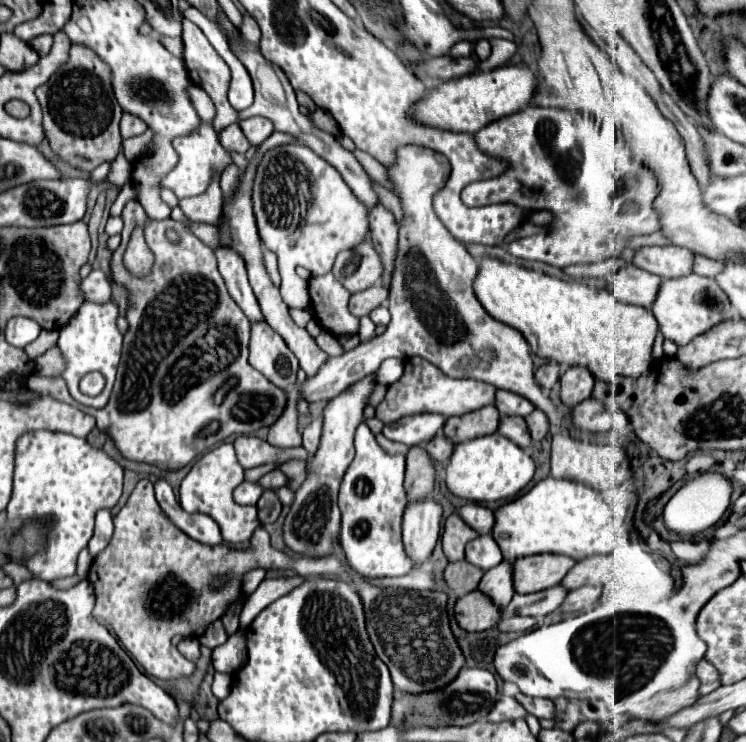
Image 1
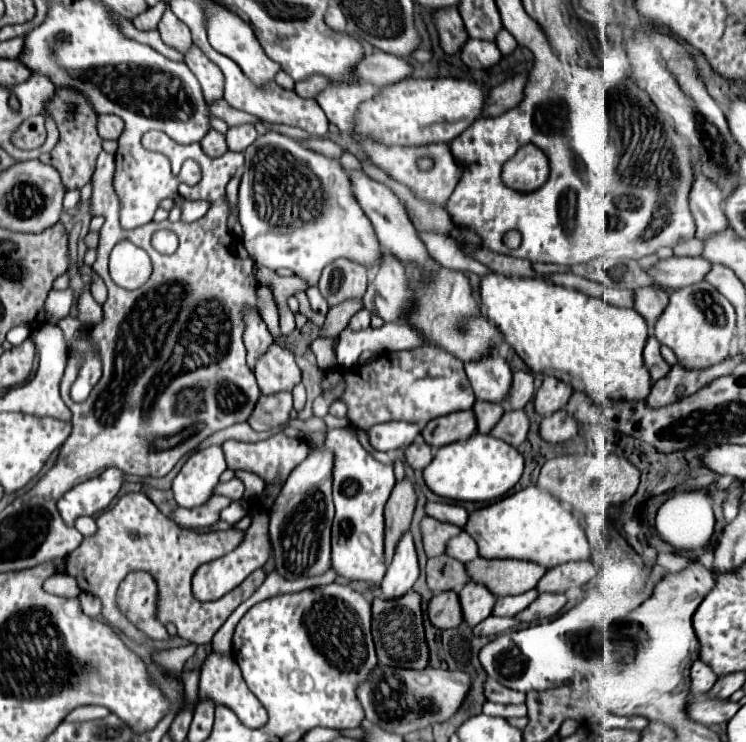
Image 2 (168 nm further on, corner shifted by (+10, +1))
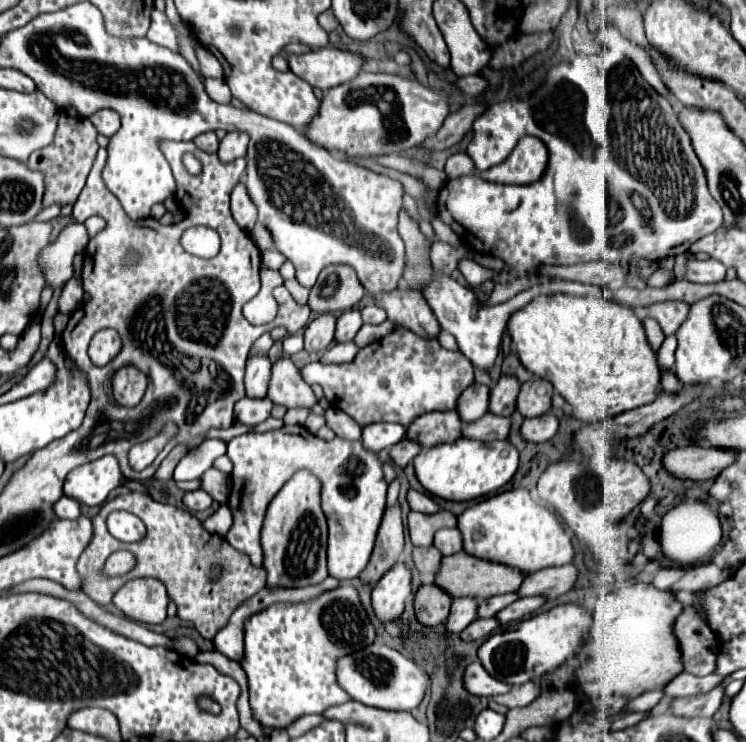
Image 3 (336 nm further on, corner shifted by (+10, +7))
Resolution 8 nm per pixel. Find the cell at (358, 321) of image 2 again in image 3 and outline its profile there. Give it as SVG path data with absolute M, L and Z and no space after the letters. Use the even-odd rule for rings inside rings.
M350 309L350 311L340 313L340 317L338 317L338 321L336 321L334 341L336 341L336 343L352 341L360 327L362 327L362 317L360 317L360 311L358 311L358 309Z

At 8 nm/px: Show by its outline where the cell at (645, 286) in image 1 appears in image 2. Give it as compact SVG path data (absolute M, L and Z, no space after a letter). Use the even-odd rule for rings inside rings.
M640 287L634 289L634 309L646 319L648 325L652 325L662 309L668 303L668 293L660 287Z

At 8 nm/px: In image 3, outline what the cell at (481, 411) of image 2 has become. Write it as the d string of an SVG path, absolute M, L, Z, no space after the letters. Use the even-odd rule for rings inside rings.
M472 383L460 393L456 413L462 417L462 423L472 423L488 413L488 393L490 389L484 383Z

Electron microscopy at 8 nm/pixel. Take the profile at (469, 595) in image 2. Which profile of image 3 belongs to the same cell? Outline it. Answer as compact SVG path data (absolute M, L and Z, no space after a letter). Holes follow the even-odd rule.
M470 597L454 599L450 615L446 619L446 631L460 633L462 629L466 629L476 619L476 609L478 609L476 599L470 599Z

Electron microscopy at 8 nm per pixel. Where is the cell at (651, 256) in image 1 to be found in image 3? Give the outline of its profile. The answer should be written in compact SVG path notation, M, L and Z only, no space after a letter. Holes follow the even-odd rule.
M690 259L686 265L686 279L692 283L720 283L726 279L726 265L714 259Z

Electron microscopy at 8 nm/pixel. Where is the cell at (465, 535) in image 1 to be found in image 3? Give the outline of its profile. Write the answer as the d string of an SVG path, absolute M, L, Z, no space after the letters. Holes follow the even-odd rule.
M410 511L408 513L408 531L412 545L428 547L432 545L434 533L442 527L456 527L456 517L450 511L438 511L432 515Z

